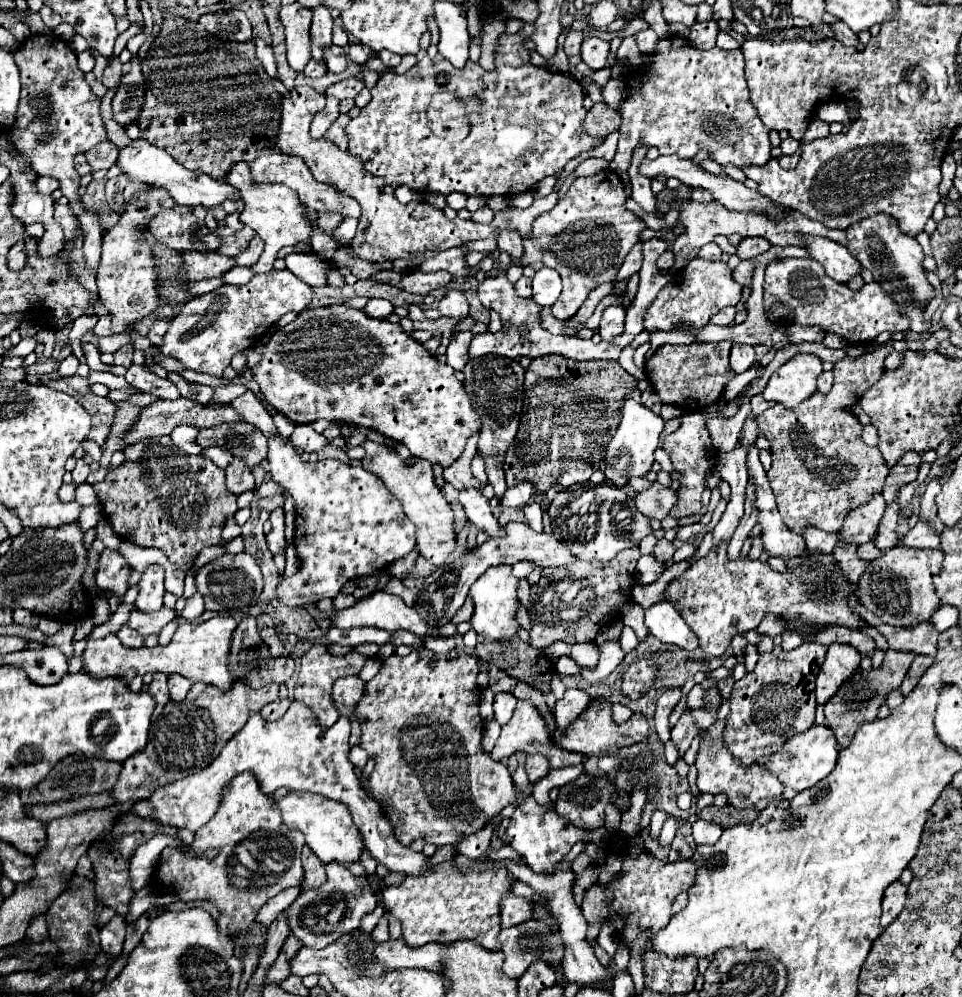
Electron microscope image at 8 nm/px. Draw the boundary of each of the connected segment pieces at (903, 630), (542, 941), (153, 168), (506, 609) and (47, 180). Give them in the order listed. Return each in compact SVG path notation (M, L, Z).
M878 623L876 629L886 637L888 649L914 651L918 655L936 655L938 631L930 623L918 623L918 627L890 627Z
M534 919L510 929L500 929L498 941L502 943L502 953L506 955L502 969L514 979L520 979L536 959L544 959L550 965L560 965L562 961L560 935L552 935L548 925Z
M136 139L126 147L118 149L118 159L116 159L116 167L120 167L124 171L126 177L130 177L130 181L138 181L142 185L148 187L162 187L164 191L170 193L170 197L178 203L178 205L202 205L202 207L212 207L218 205L230 197L238 197L238 191L222 181L214 181L204 173L198 171L190 171L186 167L182 167L180 163L176 163L164 149L150 145L146 139Z
M510 565L490 567L474 581L474 585L468 591L468 599L472 599L472 603L474 603L474 613L472 613L470 625L478 635L484 635L488 639L502 639L502 637L516 635L516 631L518 631L518 623L514 619L516 603L518 603L516 585L518 585L518 579L512 575Z
M38 177L34 185L36 185L38 193L42 193L42 195L50 195L52 191L58 189L58 181L52 179L52 177Z

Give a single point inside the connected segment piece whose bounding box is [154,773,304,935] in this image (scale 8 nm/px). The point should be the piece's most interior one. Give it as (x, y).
(258, 856)

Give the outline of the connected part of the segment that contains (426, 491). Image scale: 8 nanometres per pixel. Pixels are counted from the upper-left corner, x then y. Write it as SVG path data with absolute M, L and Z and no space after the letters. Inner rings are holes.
M366 439L362 443L362 447L366 449L366 455L362 459L362 467L374 475L378 475L384 485L392 491L392 495L402 503L406 517L416 525L416 549L422 557L426 557L432 565L440 567L446 557L454 551L454 513L450 509L450 503L440 495L436 483L434 483L434 475L430 471L430 463L418 459L416 463L408 465L408 459L402 459L392 447L386 445L378 445L372 443L370 439Z

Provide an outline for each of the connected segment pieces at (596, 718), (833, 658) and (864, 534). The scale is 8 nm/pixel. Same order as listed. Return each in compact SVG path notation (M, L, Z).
M594 699L594 703L590 703L590 707L586 707L586 711L582 715L578 715L578 719L574 723L570 723L570 727L554 731L556 745L560 745L568 751L582 753L586 757L616 753L618 749L640 743L644 739L648 739L648 721L646 721L646 717L640 715L640 713L634 713L626 723L618 725L612 719L612 703L608 699Z
M832 643L826 649L826 659L822 665L822 671L816 679L816 701L824 705L836 689L858 669L860 665L860 653L854 651L854 647L846 647L844 643Z
M878 493L878 495L874 495L874 499L870 503L858 507L856 511L850 511L842 529L838 531L842 535L842 543L848 543L848 545L868 543L876 535L884 505L886 505L886 501L884 501L882 493Z

